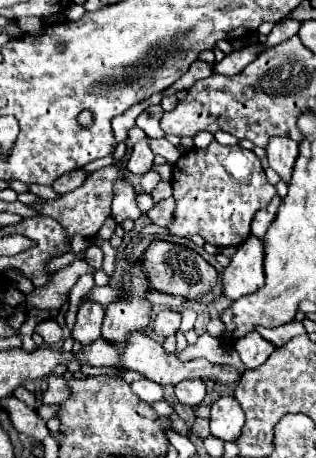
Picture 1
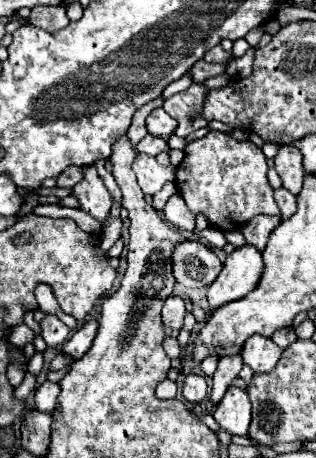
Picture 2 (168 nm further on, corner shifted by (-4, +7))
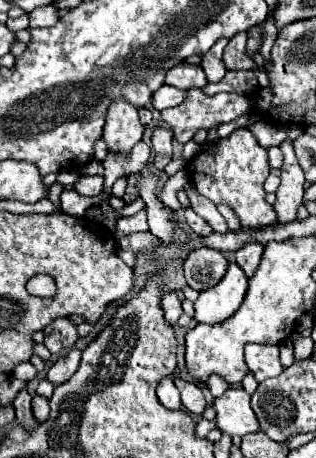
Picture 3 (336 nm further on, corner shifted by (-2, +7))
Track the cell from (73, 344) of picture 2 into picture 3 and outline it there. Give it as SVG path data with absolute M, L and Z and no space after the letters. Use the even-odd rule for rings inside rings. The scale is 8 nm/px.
M76 346L70 348L70 352L68 352L64 358L60 358L60 360L56 360L56 362L52 364L52 368L48 370L46 378L48 378L50 382L54 382L56 386L62 384L62 382L66 382L66 380L78 370L80 356L82 356L82 350L78 350Z

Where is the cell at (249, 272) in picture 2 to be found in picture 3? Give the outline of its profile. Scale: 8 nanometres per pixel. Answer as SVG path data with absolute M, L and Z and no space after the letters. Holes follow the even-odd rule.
M230 262L226 276L220 280L220 284L200 292L200 298L194 304L196 308L194 320L206 324L226 320L242 304L246 290L248 290L248 278L244 270L236 262Z

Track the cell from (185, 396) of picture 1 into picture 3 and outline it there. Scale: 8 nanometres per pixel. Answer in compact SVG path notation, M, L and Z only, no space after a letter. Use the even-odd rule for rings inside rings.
M178 376L178 378L176 378L176 386L178 386L180 394L182 394L182 406L184 406L188 412L192 412L192 414L202 414L202 412L206 410L206 398L204 398L204 394L202 394L202 390L200 390L198 384L186 382L186 380L182 380L182 378Z

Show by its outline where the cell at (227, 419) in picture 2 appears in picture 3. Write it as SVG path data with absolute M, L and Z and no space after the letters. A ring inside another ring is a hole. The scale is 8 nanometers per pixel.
M228 388L220 398L214 400L216 410L216 426L228 436L248 436L250 432L258 432L258 420L250 408L250 394L244 388Z

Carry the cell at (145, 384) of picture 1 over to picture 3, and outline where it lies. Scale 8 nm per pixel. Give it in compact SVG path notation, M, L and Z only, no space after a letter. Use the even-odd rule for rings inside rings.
M166 376L158 384L158 398L170 410L180 410L182 408L182 404L180 404L180 392L178 392L178 388L174 384L174 376Z

